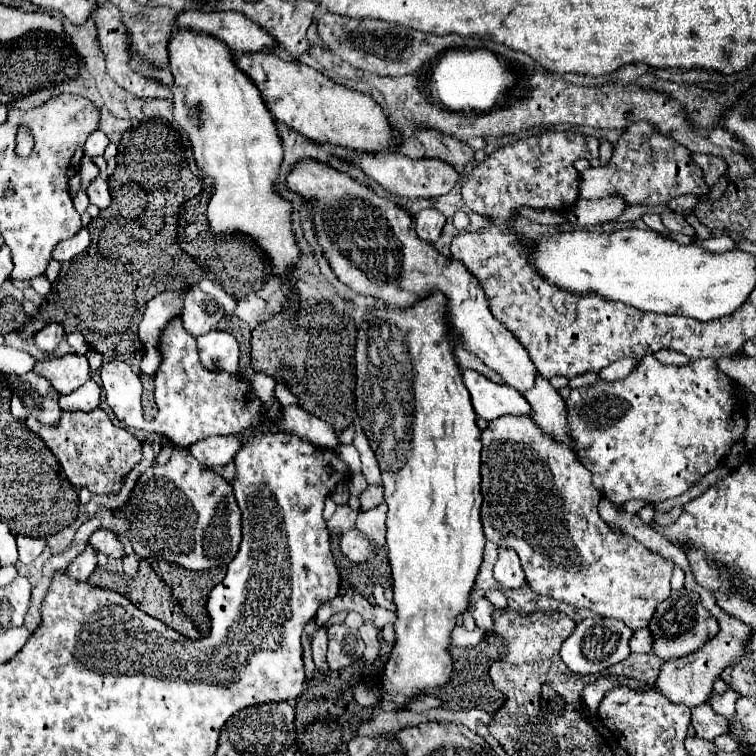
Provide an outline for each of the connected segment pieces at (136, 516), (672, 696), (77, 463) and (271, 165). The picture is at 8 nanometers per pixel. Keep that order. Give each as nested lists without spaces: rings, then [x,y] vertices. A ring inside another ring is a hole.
[[[175,448],[171,458],[163,466],[153,466],[139,478],[133,496],[129,504],[123,508],[123,512],[111,512],[101,508],[95,514],[95,518],[89,518],[77,530],[71,548],[51,556],[45,562],[43,576],[39,584],[33,588],[31,606],[25,614],[25,626],[31,632],[35,630],[35,626],[39,626],[39,608],[49,588],[51,574],[55,570],[67,568],[75,560],[75,556],[83,552],[83,548],[89,542],[89,536],[95,530],[107,528],[117,534],[117,526],[119,526],[119,538],[129,540],[139,558],[157,556],[163,562],[175,562],[177,566],[183,566],[183,570],[191,570],[187,566],[205,566],[195,570],[211,570],[217,566],[227,566],[235,558],[241,544],[241,510],[233,496],[231,484],[225,482],[219,474],[215,474],[207,466],[203,466],[201,462],[197,462],[187,448]],[[123,526],[131,526],[129,536],[123,536]],[[205,540],[217,540],[217,544]]]
[[[701,592],[701,600],[703,600],[703,606],[717,618],[719,622],[719,634],[715,638],[711,638],[711,642],[707,642],[701,650],[697,650],[695,654],[687,654],[683,658],[675,658],[671,662],[665,662],[663,668],[661,668],[661,674],[657,678],[657,690],[667,696],[671,702],[679,702],[679,704],[685,704],[689,708],[695,708],[699,704],[705,704],[713,692],[713,682],[721,676],[721,672],[729,666],[733,666],[735,662],[739,662],[743,656],[747,656],[745,652],[745,644],[749,642],[753,630],[741,622],[737,616],[733,614],[727,614],[723,612],[713,594],[709,592]]]
[[[97,408],[93,412],[63,412],[61,420],[59,420],[59,426],[43,426],[37,418],[27,418],[27,426],[35,434],[39,434],[45,440],[47,448],[51,448],[51,452],[57,456],[59,464],[63,466],[63,470],[67,474],[69,484],[73,488],[77,488],[77,490],[79,488],[87,488],[91,494],[117,494],[121,490],[121,486],[123,486],[125,476],[143,458],[141,442],[131,432],[127,432],[125,428],[117,428],[109,420],[105,410],[101,410],[101,408]]]
[[[177,30],[171,38],[169,38],[169,66],[171,66],[171,74],[175,78],[175,86],[173,86],[173,104],[175,104],[175,120],[179,122],[179,126],[189,134],[189,140],[193,144],[193,154],[195,154],[195,160],[197,160],[197,166],[203,170],[203,174],[207,178],[211,178],[215,182],[215,190],[211,194],[211,202],[209,202],[209,210],[207,210],[207,218],[209,218],[209,224],[211,224],[211,230],[213,232],[245,232],[249,234],[269,256],[271,260],[271,266],[273,266],[273,276],[279,276],[283,274],[283,282],[285,282],[285,274],[289,274],[295,266],[295,262],[299,260],[299,248],[295,244],[295,236],[291,232],[291,204],[287,204],[277,192],[275,192],[275,178],[279,174],[279,166],[281,166],[281,160],[283,160],[283,146],[281,146],[281,138],[277,134],[277,128],[275,128],[275,122],[273,122],[273,116],[269,114],[265,102],[261,100],[261,94],[259,94],[259,88],[255,84],[251,84],[251,78],[247,78],[247,74],[243,74],[243,70],[239,70],[239,66],[235,66],[235,62],[231,62],[233,58],[233,52],[227,50],[223,46],[223,42],[219,42],[217,38],[211,38],[207,34],[195,34],[195,30]]]

